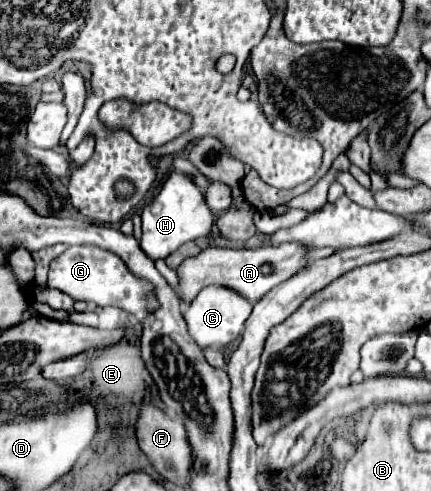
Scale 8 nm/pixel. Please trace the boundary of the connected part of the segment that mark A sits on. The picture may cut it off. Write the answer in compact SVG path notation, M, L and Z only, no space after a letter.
M282 243L278 247L258 247L258 249L206 247L196 257L188 257L184 263L178 265L176 273L180 281L180 299L184 303L190 303L202 287L222 285L236 291L250 303L256 303L272 287L290 279L290 275L294 275L304 265L308 265L304 255L306 255L306 249L298 243Z

